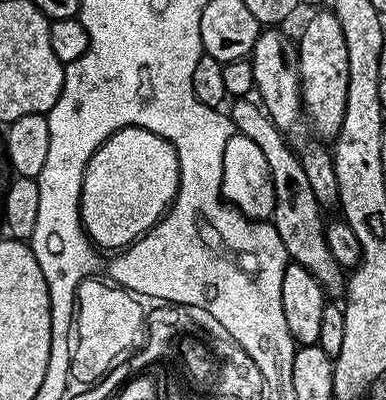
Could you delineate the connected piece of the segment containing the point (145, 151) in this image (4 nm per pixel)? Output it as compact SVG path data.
M124 130L124 135L116 135L96 159L92 159L92 167L88 167L88 179L84 179L84 223L88 223L88 231L100 239L100 243L128 243L132 235L140 235L148 223L157 223L169 207L172 206L180 184L180 166L178 153L170 141L158 137L158 133L149 130Z

